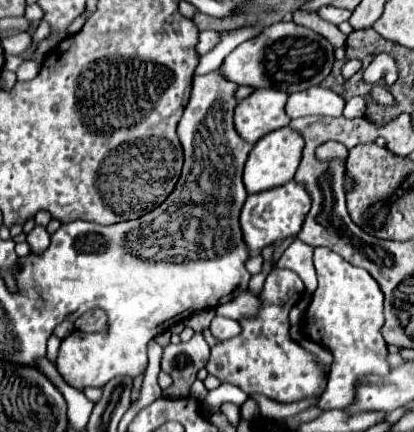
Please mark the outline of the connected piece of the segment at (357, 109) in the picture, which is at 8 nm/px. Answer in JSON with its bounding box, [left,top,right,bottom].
[343,97,367,119]

